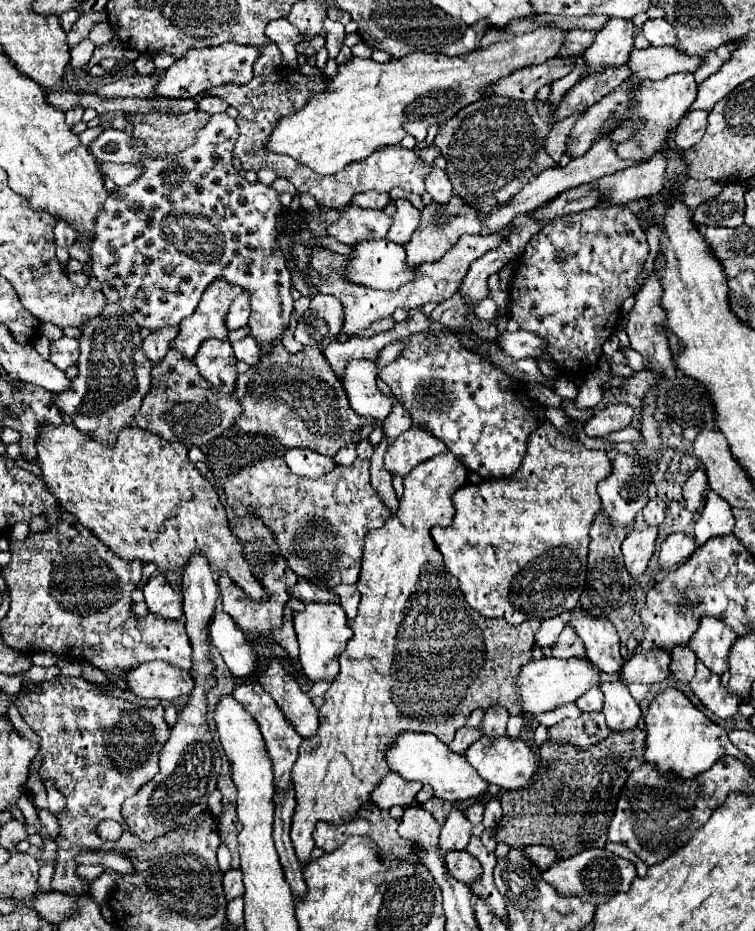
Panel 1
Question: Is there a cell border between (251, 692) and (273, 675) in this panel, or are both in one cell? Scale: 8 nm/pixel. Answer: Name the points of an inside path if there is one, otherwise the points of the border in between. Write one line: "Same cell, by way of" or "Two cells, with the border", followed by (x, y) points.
Two cells, with the border (256, 680), (275, 700), (285, 719), (290, 721), (291, 725), (294, 725), (294, 730), (303, 738)

